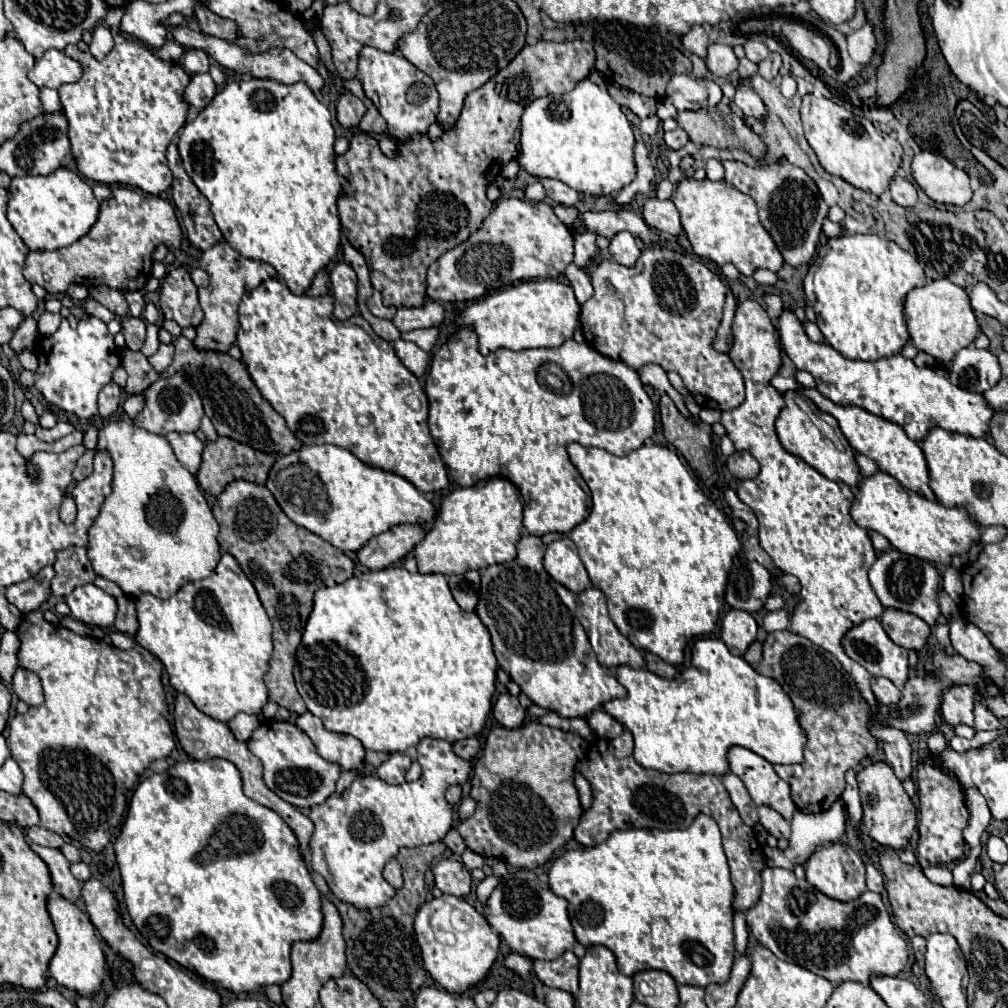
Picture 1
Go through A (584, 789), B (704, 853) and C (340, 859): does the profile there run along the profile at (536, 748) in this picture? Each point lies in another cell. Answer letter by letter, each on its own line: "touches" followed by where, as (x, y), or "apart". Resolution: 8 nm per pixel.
A: touches (577, 791)
B: touches (556, 854)
C: touches (471, 772)

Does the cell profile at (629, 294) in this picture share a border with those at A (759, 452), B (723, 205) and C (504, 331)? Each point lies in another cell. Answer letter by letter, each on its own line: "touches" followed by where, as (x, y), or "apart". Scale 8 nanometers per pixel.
A: touches (743, 383)
B: touches (699, 259)
C: touches (579, 315)

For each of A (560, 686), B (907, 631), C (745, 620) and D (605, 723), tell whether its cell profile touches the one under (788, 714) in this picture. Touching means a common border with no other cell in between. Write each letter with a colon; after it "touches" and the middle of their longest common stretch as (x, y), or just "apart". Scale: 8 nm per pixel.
A: touches (622, 685)
B: apart
C: touches (728, 648)
D: touches (613, 717)

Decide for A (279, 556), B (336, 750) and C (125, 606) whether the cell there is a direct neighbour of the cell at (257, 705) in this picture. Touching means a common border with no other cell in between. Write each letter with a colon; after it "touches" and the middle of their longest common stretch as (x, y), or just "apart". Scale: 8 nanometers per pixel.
A: touches (266, 613)
B: apart
C: touches (136, 617)

